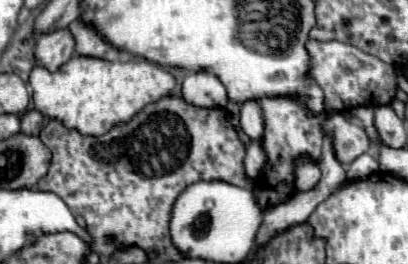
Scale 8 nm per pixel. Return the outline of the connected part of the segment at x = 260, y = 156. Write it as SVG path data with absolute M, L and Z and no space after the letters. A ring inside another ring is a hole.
M256 140L248 146L248 152L244 156L244 174L246 174L246 178L250 178L250 174L260 174L264 164L266 164L266 154L262 150L260 140Z

